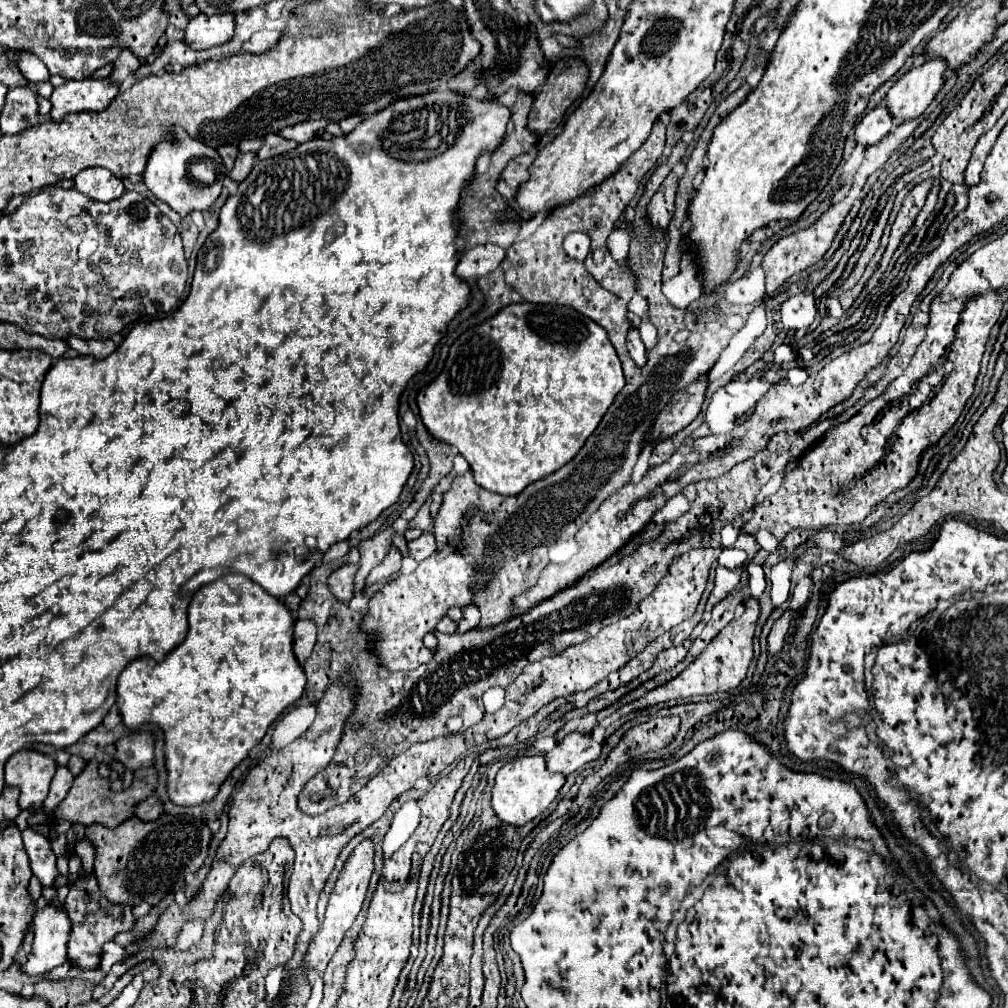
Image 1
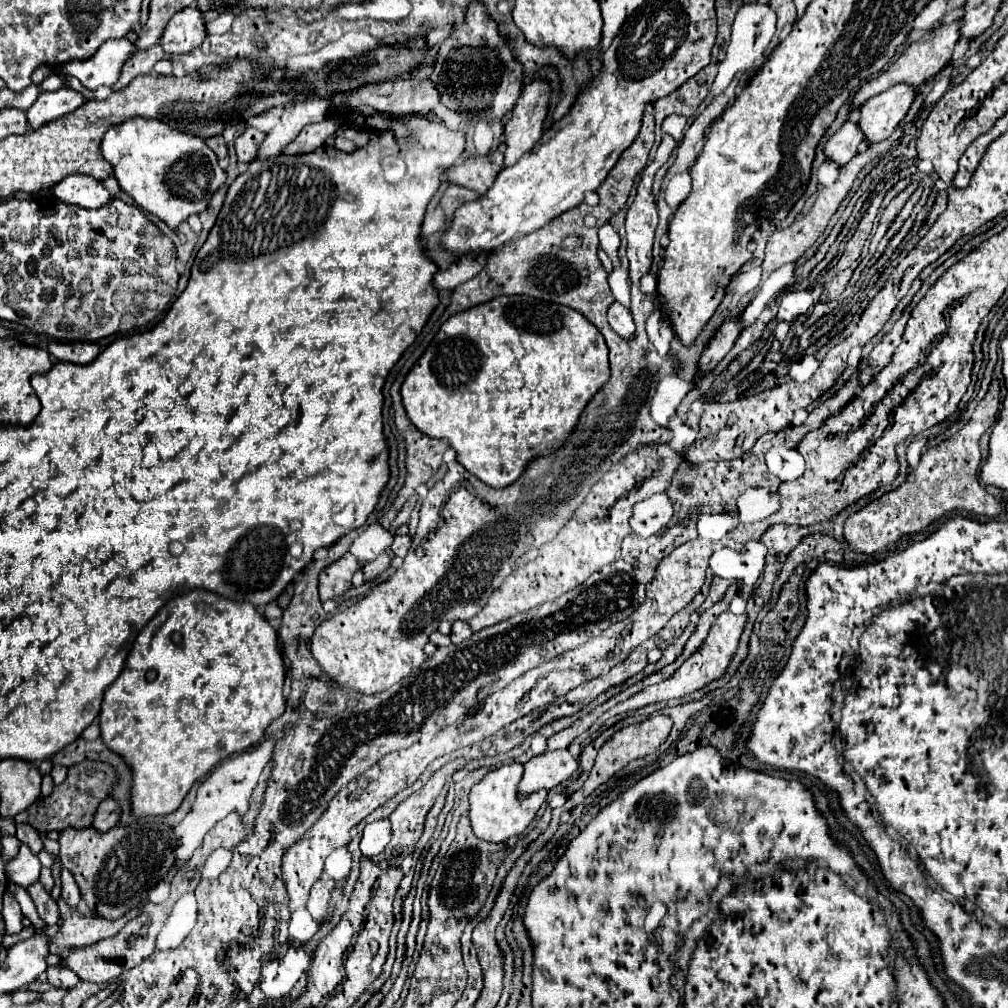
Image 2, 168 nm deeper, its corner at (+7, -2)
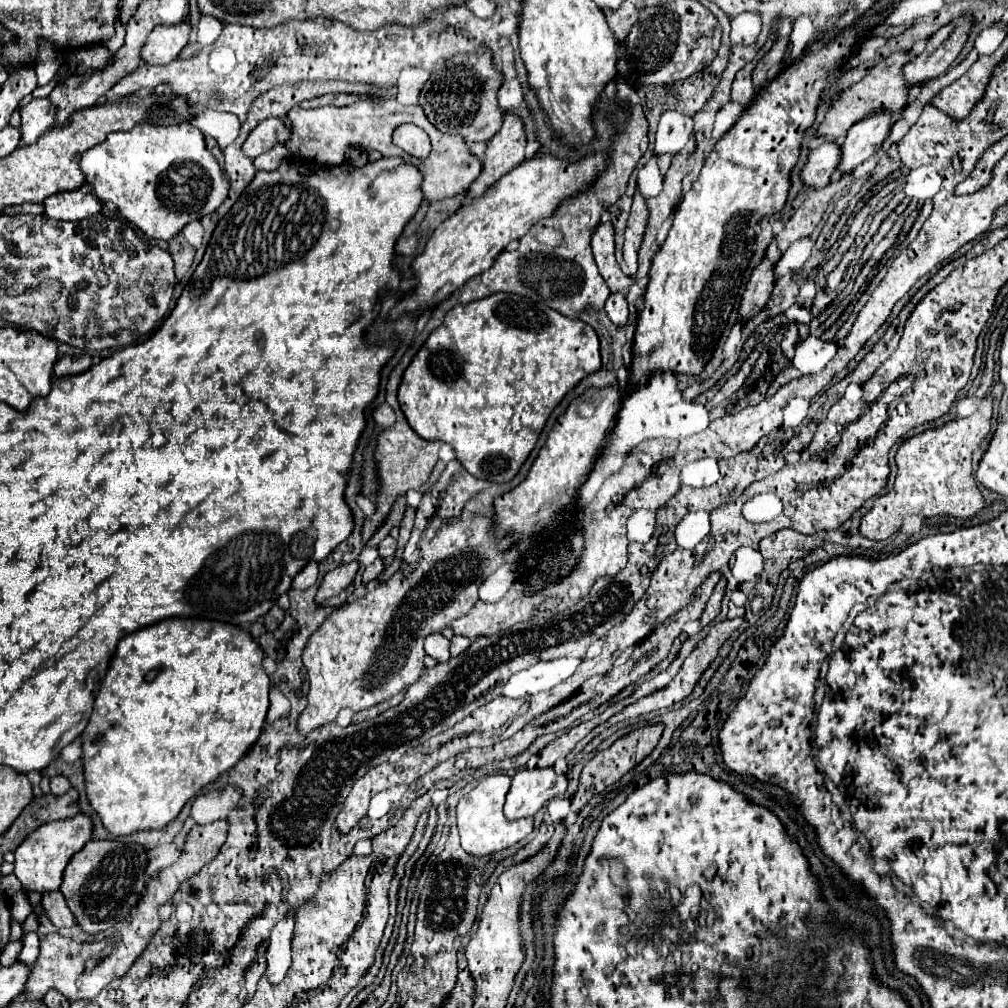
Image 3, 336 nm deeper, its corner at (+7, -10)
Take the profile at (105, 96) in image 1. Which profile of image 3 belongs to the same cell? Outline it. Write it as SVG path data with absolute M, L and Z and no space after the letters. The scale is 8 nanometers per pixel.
M48 98L32 100L22 106L20 134L24 144L34 144L46 130L50 130L50 126L54 126L56 112L56 106Z

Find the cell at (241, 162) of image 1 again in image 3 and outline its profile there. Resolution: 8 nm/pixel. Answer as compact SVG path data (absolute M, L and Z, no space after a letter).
M268 118L266 122L260 122L256 126L256 130L246 138L242 152L254 160L256 156L268 152L272 146L286 142L288 136L290 136L290 132L286 130L286 126L282 124L280 118Z

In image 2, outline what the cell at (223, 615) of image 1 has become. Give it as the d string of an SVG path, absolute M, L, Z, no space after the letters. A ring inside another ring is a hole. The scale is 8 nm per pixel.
M190 590L190 592L178 594L176 598L166 602L166 606L162 606L158 610L158 614L142 628L142 632L134 640L134 646L132 646L132 650L126 658L126 664L124 664L120 676L104 692L104 700L102 700L102 708L100 708L100 736L102 736L102 742L112 752L122 756L124 762L128 764L128 768L132 770L132 786L130 786L130 812L132 812L132 816L140 818L140 816L166 816L166 814L172 814L182 804L184 796L188 794L188 790L192 788L192 784L198 778L208 774L218 762L226 760L230 754L242 752L242 750L252 748L260 742L266 728L284 712L284 706L286 706L286 700L282 696L286 674L284 674L282 654L278 652L276 644L278 644L276 630L264 620L264 616L252 604L232 602L232 600L226 600L222 596L212 596L208 590ZM202 598L206 598L210 604L204 604ZM176 632L180 634L180 642L172 640L172 634L176 634Z

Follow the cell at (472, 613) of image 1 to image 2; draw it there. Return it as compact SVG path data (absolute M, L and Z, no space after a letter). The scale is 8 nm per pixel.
M454 622L452 624L452 632L450 632L450 638L452 638L452 642L454 644L460 644L462 640L466 640L466 638L470 638L472 636L472 630L470 630L470 626L466 624L466 622Z

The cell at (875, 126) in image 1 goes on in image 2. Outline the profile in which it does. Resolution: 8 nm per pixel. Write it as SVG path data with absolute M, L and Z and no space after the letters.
M846 120L838 128L838 132L830 136L830 140L824 144L822 150L828 158L828 162L834 162L838 166L846 166L856 156L856 148L862 142L864 142L864 136L862 136L858 124Z

